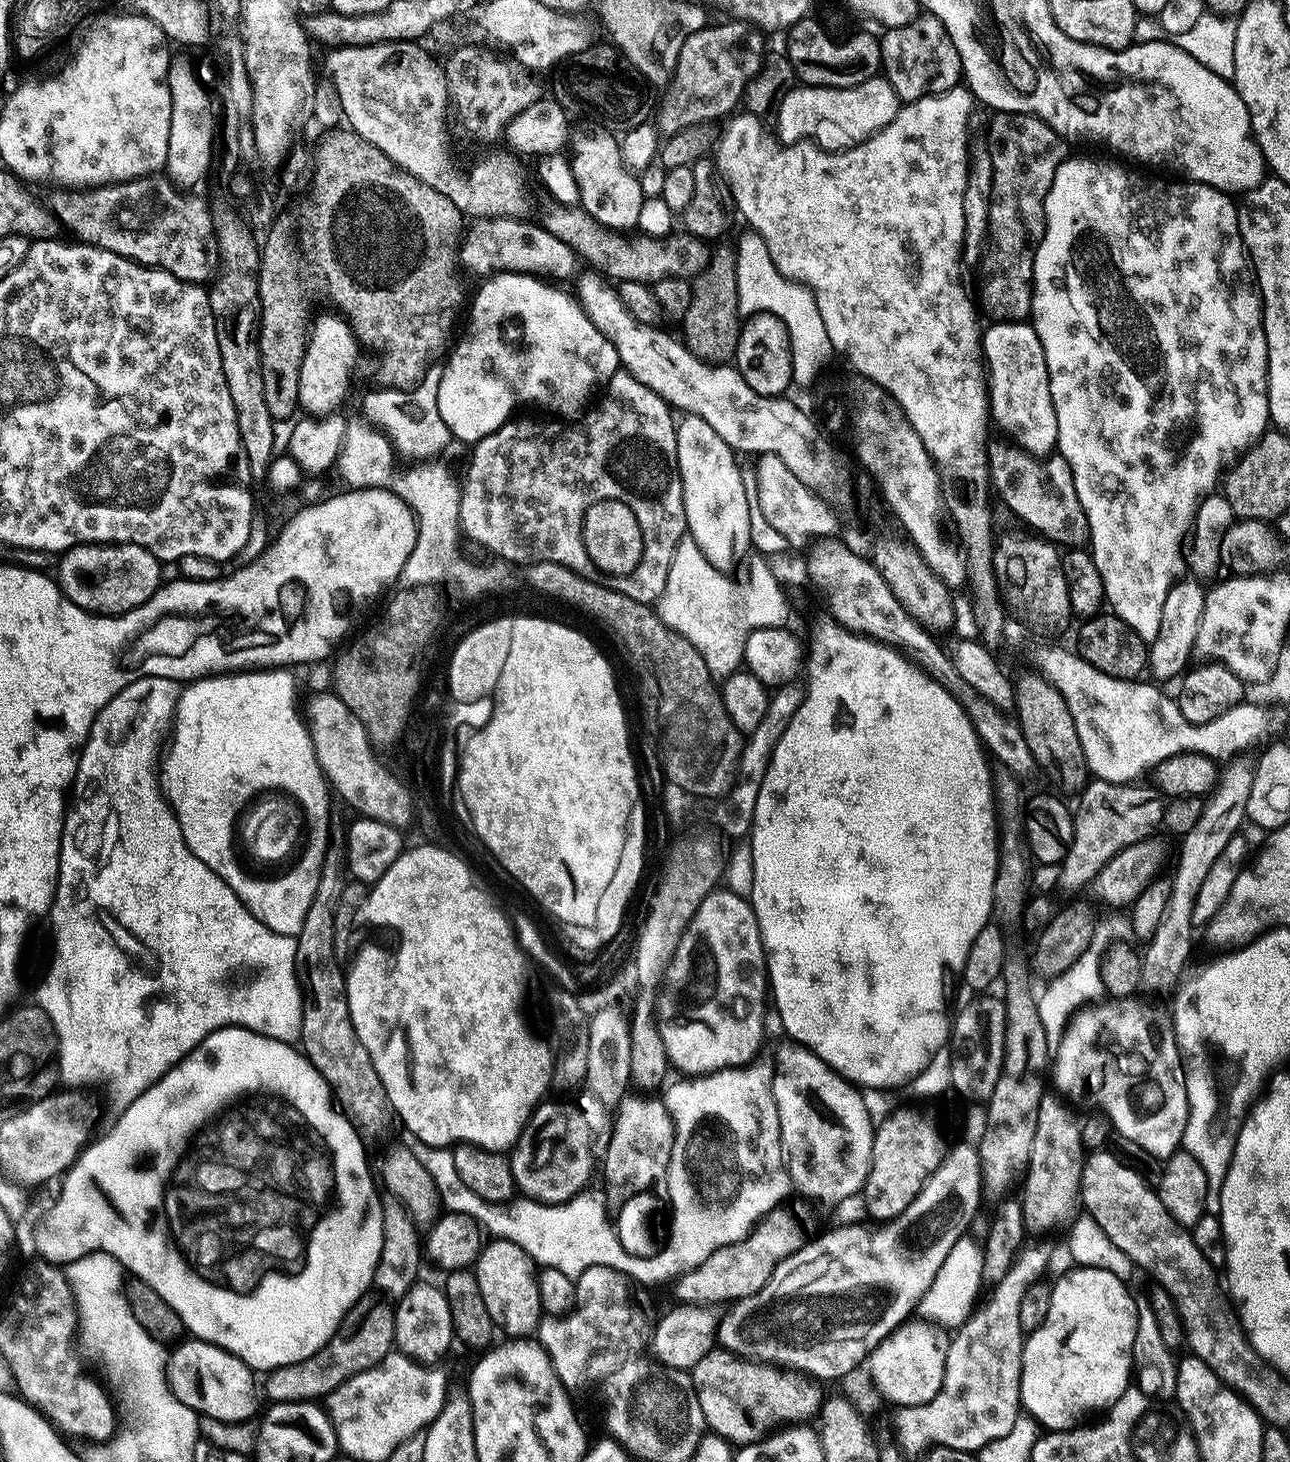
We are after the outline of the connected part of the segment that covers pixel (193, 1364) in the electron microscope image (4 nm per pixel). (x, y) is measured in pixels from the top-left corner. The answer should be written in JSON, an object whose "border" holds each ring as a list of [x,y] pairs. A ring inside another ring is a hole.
{"border":[[[188,1338],[173,1348],[176,1349],[171,1349],[166,1371],[168,1384],[178,1402],[190,1406],[190,1410],[200,1416],[218,1418],[227,1424],[253,1419],[256,1396],[258,1400],[258,1380],[252,1377],[255,1376],[253,1369],[225,1348],[207,1344],[205,1340]]]}

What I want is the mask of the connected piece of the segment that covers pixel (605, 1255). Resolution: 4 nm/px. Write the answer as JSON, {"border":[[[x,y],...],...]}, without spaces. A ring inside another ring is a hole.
{"border":[[[407,1131],[403,1133],[402,1142],[408,1147],[410,1154],[414,1154],[414,1158],[418,1158],[422,1166],[426,1166],[430,1178],[434,1178],[440,1203],[449,1213],[469,1216],[476,1220],[489,1237],[509,1240],[522,1246],[522,1250],[526,1250],[526,1254],[530,1254],[530,1258],[535,1260],[540,1268],[562,1270],[562,1274],[575,1278],[590,1270],[592,1266],[604,1266],[624,1273],[627,1268],[636,1268],[636,1264],[640,1264],[640,1257],[628,1253],[622,1246],[613,1221],[611,1217],[608,1218],[605,1197],[602,1192],[600,1197],[595,1186],[579,1192],[574,1198],[561,1204],[545,1204],[527,1198],[518,1198],[509,1204],[492,1204],[486,1198],[474,1194],[474,1190],[470,1190],[470,1186],[462,1182],[454,1166],[452,1152],[448,1148],[430,1146],[422,1142],[422,1138]]]}

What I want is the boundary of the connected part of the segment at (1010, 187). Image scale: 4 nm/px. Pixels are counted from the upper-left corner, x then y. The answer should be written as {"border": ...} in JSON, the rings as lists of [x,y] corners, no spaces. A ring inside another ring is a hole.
{"border":[[[996,112],[995,115],[993,115],[993,120],[989,122],[988,124],[988,152],[990,155],[992,155],[992,161],[990,161],[990,167],[992,170],[992,189],[990,190],[990,202],[989,202],[989,224],[988,224],[988,237],[987,237],[987,243],[990,245],[990,256],[992,252],[992,265],[989,266],[988,269],[984,272],[984,285],[980,288],[980,300],[979,303],[982,305],[984,303],[984,308],[986,311],[989,312],[990,315],[992,315],[991,319],[996,322],[1024,322],[1029,319],[1032,315],[1032,294],[1033,294],[1033,286],[1032,286],[1032,275],[1034,274],[1034,254],[1036,253],[1036,247],[1040,245],[1042,242],[1042,234],[1044,233],[1044,203],[1046,202],[1046,194],[1050,190],[1050,186],[1054,182],[1054,174],[1058,170],[1058,166],[1064,161],[1064,159],[1069,155],[1070,149],[1069,145],[1066,143],[1063,136],[1059,136],[1057,132],[1047,124],[1046,121],[1038,119],[1037,116],[1031,116],[1028,112]]]}

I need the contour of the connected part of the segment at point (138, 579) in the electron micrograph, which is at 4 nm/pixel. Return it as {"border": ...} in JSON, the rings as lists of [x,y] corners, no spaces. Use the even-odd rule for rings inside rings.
{"border":[[[77,543],[59,557],[58,583],[64,596],[97,616],[121,616],[146,602],[160,589],[161,561],[137,544]]]}

